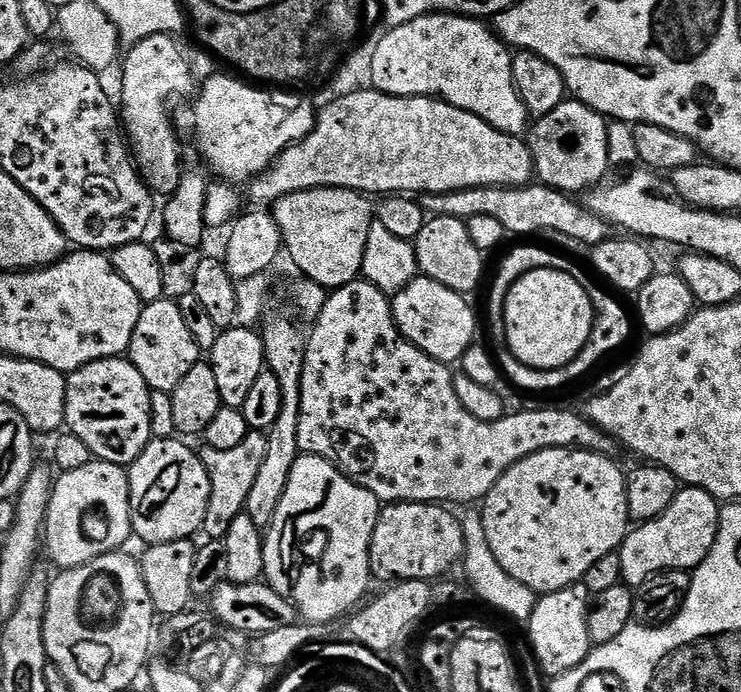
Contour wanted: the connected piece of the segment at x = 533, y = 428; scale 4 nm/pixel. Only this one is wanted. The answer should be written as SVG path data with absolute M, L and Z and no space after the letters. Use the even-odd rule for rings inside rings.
M363 278L350 282L346 286L335 289L325 299L322 310L318 314L318 318L311 325L312 333L309 331L306 336L306 343L304 345L304 369L302 370L302 398L300 399L300 417L298 418L298 446L300 447L301 453L309 456L317 456L323 460L331 460L335 464L338 471L344 473L345 476L349 476L354 483L358 486L362 486L366 490L370 490L370 494L374 494L377 500L381 502L403 502L406 504L430 504L433 502L447 502L449 505L452 504L468 504L464 506L472 506L475 502L483 501L485 496L490 494L490 490L495 486L496 483L502 479L509 470L514 467L518 462L522 462L528 456L538 454L542 450L554 450L555 448L585 448L587 452L603 452L605 454L612 454L617 451L618 445L613 436L608 436L607 433L603 432L599 426L597 426L592 420L589 420L584 415L583 411L576 410L571 412L568 408L528 408L525 412L512 412L509 411L502 418L498 418L498 422L478 422L478 418L474 418L474 414L470 414L466 411L466 406L462 406L462 402L458 402L458 394L454 394L454 382L456 381L453 369L449 365L438 362L434 358L430 358L430 354L426 354L422 350L418 350L418 346L408 343L405 336L398 330L398 326L394 322L394 314L392 313L392 301L389 293L378 290L378 286L374 286L370 281Z

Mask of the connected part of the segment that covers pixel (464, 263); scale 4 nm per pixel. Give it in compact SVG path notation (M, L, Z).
M432 216L425 219L414 239L414 247L420 272L434 282L442 282L442 286L450 290L472 294L472 291L484 280L486 256L478 250L478 246L474 246L465 221L449 216Z

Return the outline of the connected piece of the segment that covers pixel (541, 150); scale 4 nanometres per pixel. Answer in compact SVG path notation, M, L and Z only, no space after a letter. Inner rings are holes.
M575 98L565 99L550 114L539 117L526 136L536 167L535 179L569 194L584 194L597 187L608 172L608 127L605 117Z

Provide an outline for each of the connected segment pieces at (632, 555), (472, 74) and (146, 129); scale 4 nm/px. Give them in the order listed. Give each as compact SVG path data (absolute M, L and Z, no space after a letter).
M681 487L680 493L654 518L645 524L636 524L624 537L618 551L622 558L622 581L636 590L659 572L694 570L710 554L720 529L718 501L705 488Z
M433 14L406 26L389 28L372 48L372 88L391 96L431 96L474 113L502 134L523 137L530 128L530 117L512 81L513 53L487 23L471 16Z
M164 33L162 35L150 35L142 39L136 45L129 47L129 52L123 57L122 66L122 90L120 92L120 117L121 127L124 129L125 139L132 154L133 163L137 172L144 180L144 184L151 189L153 195L167 198L176 192L184 173L180 166L180 146L176 136L174 124L170 118L170 102L172 98L189 96L196 86L192 68L177 40L173 35Z

